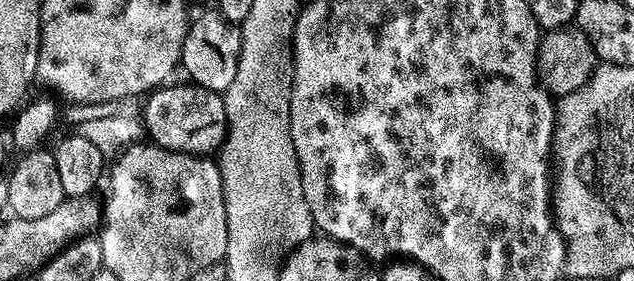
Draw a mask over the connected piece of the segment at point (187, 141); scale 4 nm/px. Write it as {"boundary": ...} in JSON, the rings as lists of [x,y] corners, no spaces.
{"boundary":[[[195,84],[172,85],[161,85],[147,95],[142,126],[146,134],[152,137],[149,139],[157,146],[180,150],[184,154],[208,156],[219,151],[228,130],[223,97],[215,90]]]}

